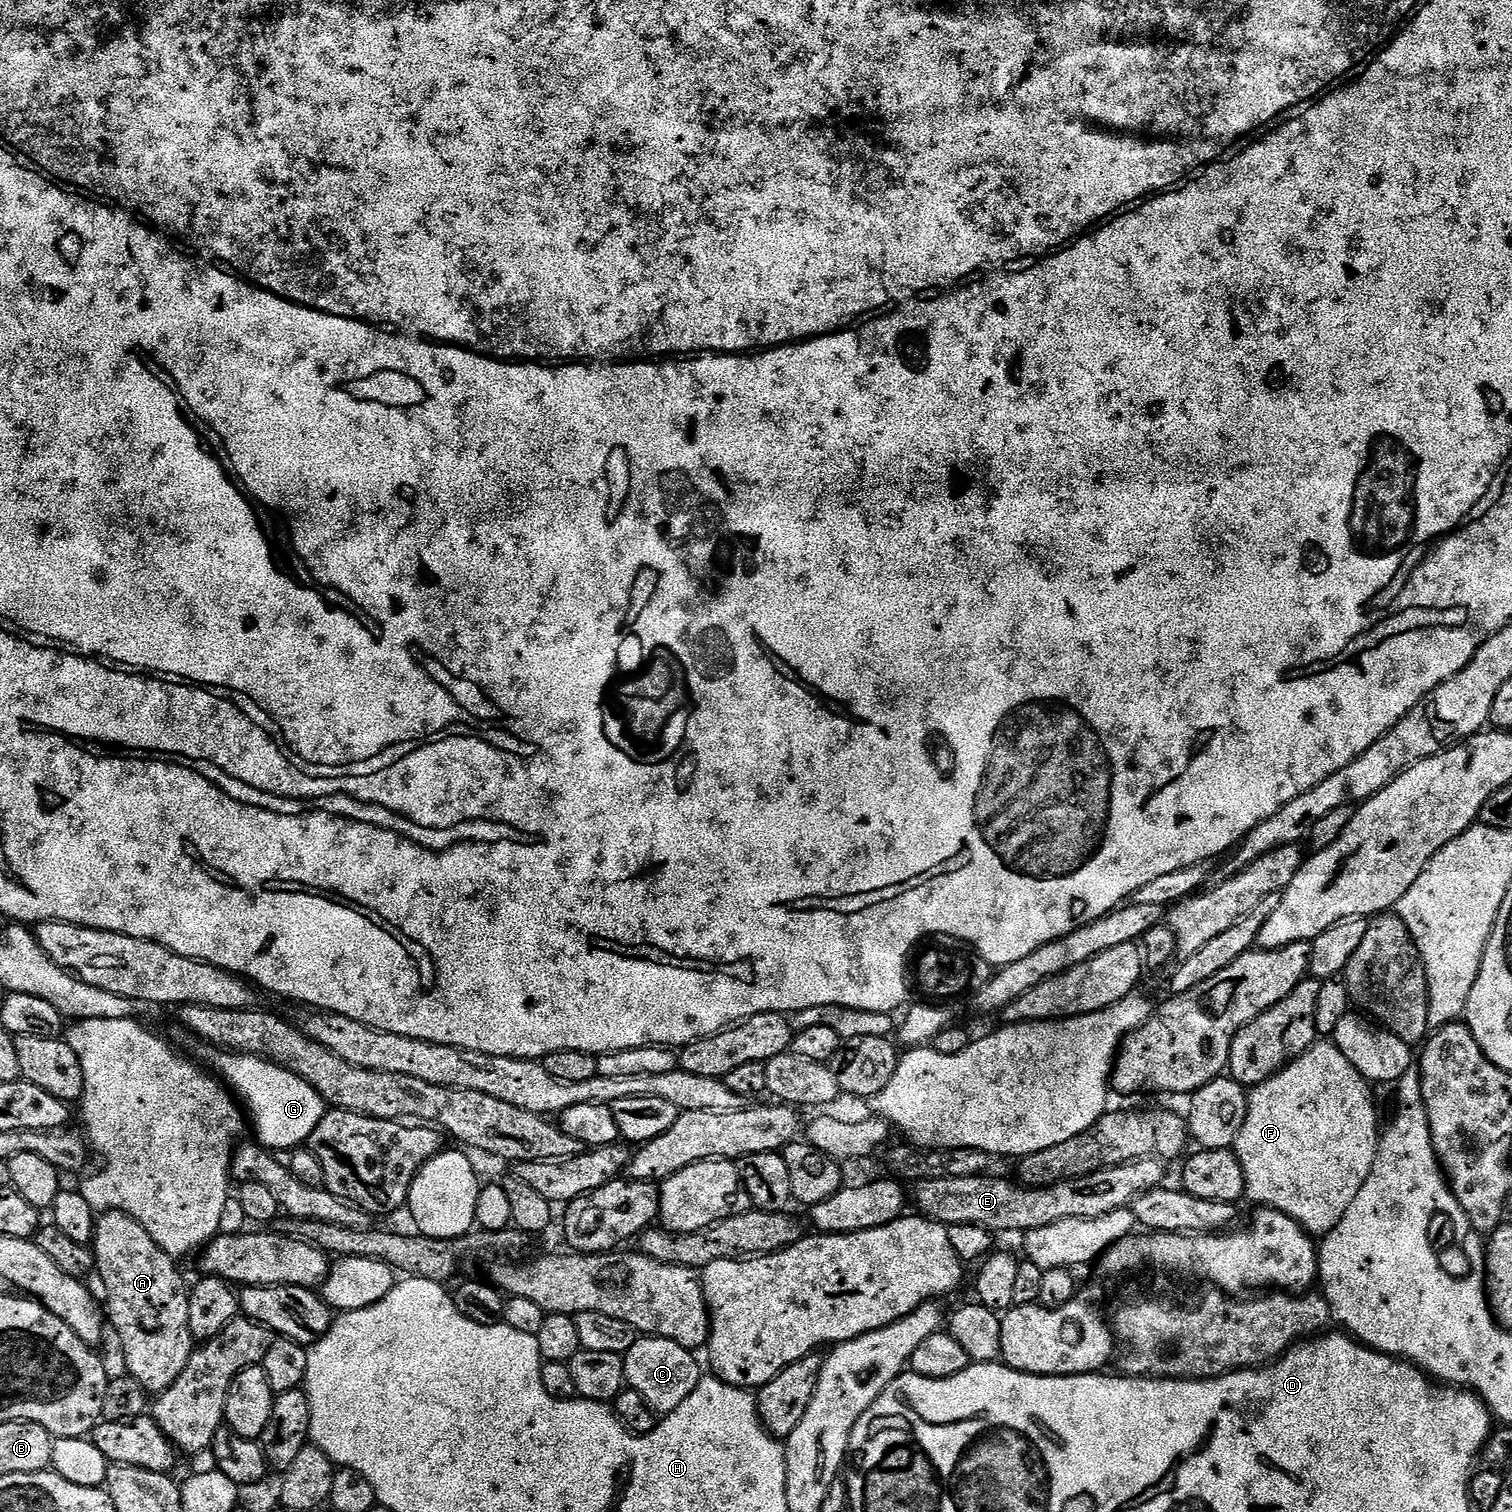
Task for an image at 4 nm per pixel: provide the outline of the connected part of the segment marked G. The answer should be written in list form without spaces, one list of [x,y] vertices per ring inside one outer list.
[[[220,1050],[215,1054],[217,1055],[215,1075],[222,1078],[223,1083],[242,1101],[250,1117],[251,1127],[252,1124],[256,1127],[255,1139],[259,1143],[269,1150],[280,1150],[276,1148],[295,1150],[309,1140],[314,1126],[318,1126],[318,1122],[326,1111],[324,1100],[310,1082],[303,1080],[298,1073],[291,1072],[280,1064],[275,1064],[273,1060],[263,1060],[261,1056],[237,1054],[231,1050]]]

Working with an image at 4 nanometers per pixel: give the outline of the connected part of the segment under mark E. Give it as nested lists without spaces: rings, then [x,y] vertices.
[[[1151,1156],[1113,1168],[1099,1168],[1097,1172],[1091,1172],[1082,1178],[1070,1178],[1041,1188],[1028,1188],[1015,1179],[1003,1180],[1000,1176],[992,1176],[993,1174],[917,1180],[914,1184],[915,1211],[945,1226],[973,1224],[988,1228],[994,1234],[1023,1234],[1038,1230],[1038,1226],[1050,1226],[1050,1222],[1062,1222],[1062,1218],[1102,1218],[1102,1214],[1110,1214],[1110,1210],[1127,1208],[1132,1205],[1134,1198],[1138,1198],[1138,1194],[1146,1194],[1146,1190],[1154,1190],[1165,1183],[1164,1168],[1165,1161]]]

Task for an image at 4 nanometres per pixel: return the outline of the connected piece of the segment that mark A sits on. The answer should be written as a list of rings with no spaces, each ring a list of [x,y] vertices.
[[[105,1212],[96,1221],[96,1239],[90,1245],[96,1254],[96,1272],[104,1283],[106,1301],[106,1320],[109,1325],[116,1327],[120,1335],[120,1348],[124,1351],[124,1364],[127,1375],[134,1377],[149,1394],[165,1392],[178,1374],[186,1370],[190,1362],[190,1354],[194,1347],[192,1331],[190,1330],[189,1285],[184,1285],[184,1276],[176,1269],[177,1261],[167,1256],[146,1234],[146,1230],[130,1214],[125,1212]]]

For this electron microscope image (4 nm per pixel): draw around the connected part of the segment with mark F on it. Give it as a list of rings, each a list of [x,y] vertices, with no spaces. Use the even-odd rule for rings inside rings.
[[[1334,1042],[1313,1044],[1310,1050],[1302,1053],[1297,1060],[1291,1060],[1281,1072],[1274,1074],[1265,1084],[1255,1085],[1248,1094],[1246,1122],[1242,1122],[1242,1130],[1234,1145],[1235,1154],[1242,1162],[1242,1174],[1246,1174],[1247,1199],[1249,1201],[1252,1199],[1253,1205],[1276,1208],[1282,1214],[1294,1218],[1313,1237],[1323,1238],[1330,1230],[1334,1230],[1334,1226],[1338,1226],[1338,1222],[1342,1222],[1342,1214],[1346,1214],[1346,1210],[1350,1206],[1350,1202],[1354,1202],[1358,1190],[1362,1190],[1362,1182],[1366,1182],[1366,1178],[1370,1178],[1370,1166],[1374,1166],[1374,1158],[1378,1154],[1382,1135],[1382,1120],[1380,1124],[1380,1116],[1376,1113],[1376,1104],[1372,1101],[1371,1090],[1373,1091],[1369,1081],[1365,1080],[1362,1074],[1358,1074],[1358,1070],[1354,1070],[1354,1066],[1350,1066],[1350,1062],[1346,1062],[1346,1054],[1342,1054],[1342,1050],[1338,1050],[1338,1046]]]

